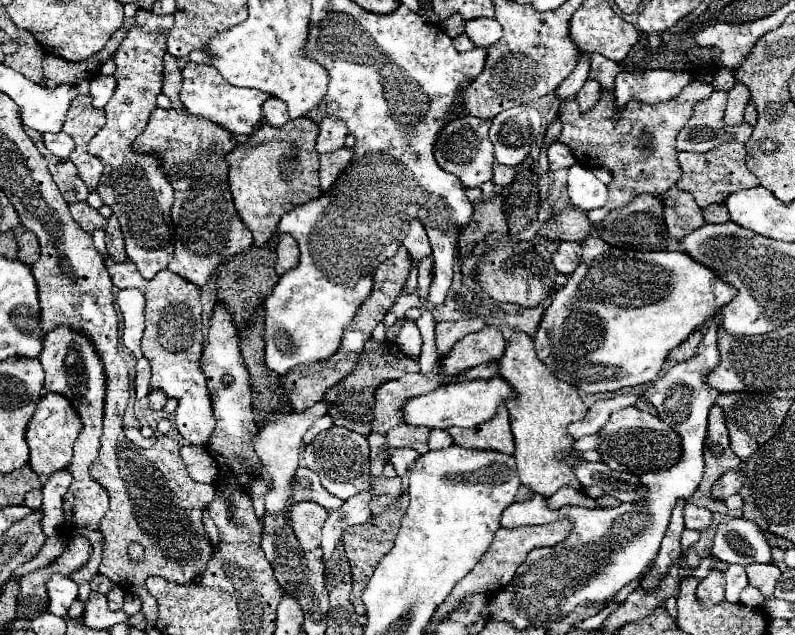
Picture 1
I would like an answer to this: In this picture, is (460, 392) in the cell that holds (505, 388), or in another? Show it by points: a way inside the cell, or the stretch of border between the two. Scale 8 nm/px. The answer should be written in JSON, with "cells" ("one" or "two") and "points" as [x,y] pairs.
{"cells":"one","points":[[465,397]]}

